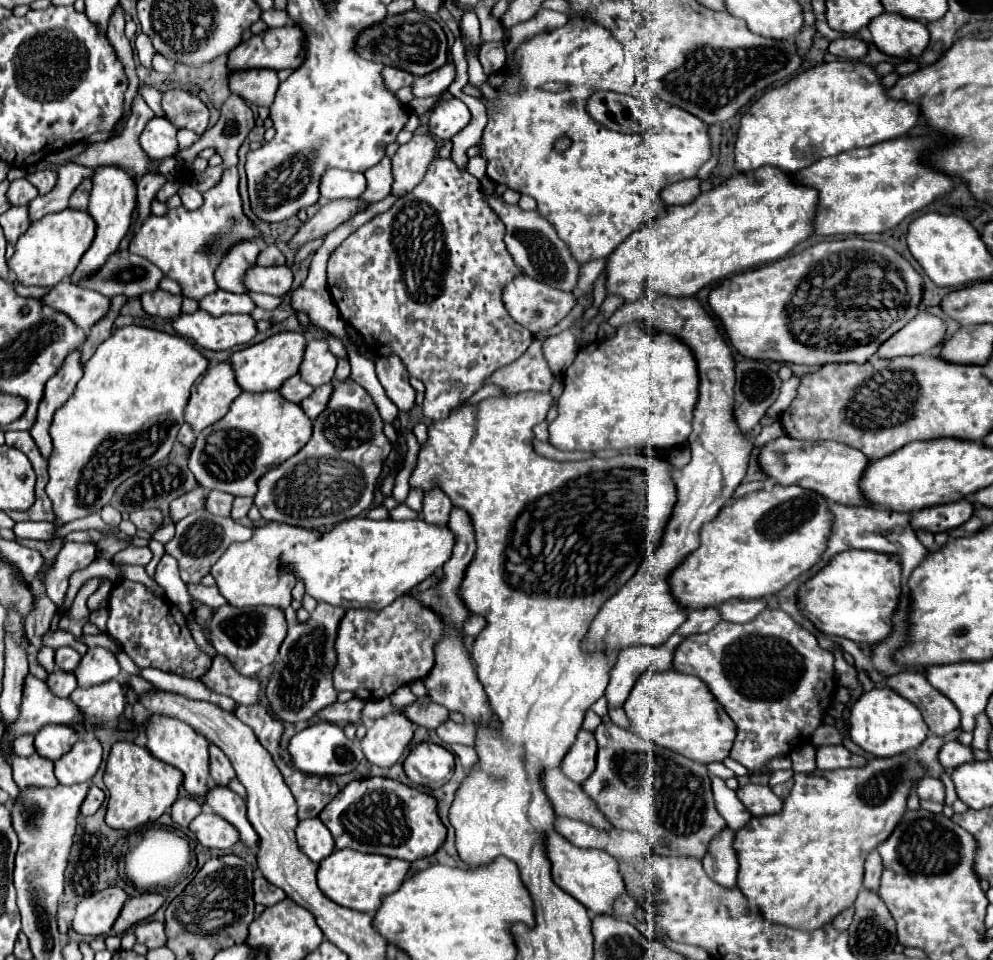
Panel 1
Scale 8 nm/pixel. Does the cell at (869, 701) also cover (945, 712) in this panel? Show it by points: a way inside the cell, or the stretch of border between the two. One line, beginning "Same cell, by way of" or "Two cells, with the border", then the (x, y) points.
Two cells, with the border (885, 685), (916, 705), (916, 708), (922, 713), (922, 718), (926, 726), (928, 726), (930, 734)

